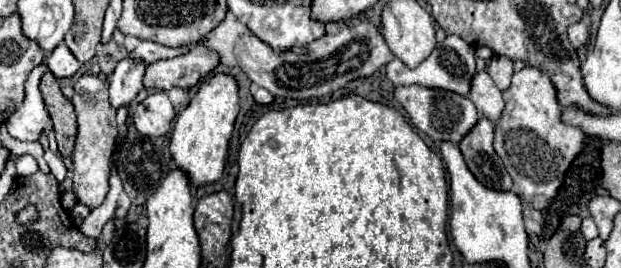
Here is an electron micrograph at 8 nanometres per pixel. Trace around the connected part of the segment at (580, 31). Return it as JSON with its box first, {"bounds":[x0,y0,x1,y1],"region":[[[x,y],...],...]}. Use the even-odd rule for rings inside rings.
{"bounds":[567,21,589,49],"region":[[[577,21],[577,23],[573,23],[573,25],[567,29],[567,35],[569,35],[569,41],[571,41],[573,49],[579,49],[579,47],[583,47],[583,45],[587,43],[587,39],[589,39],[589,29],[587,29],[587,25],[585,25],[583,21]]]}

